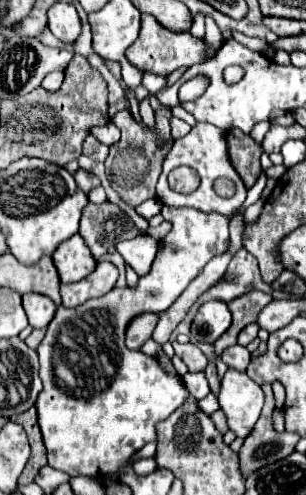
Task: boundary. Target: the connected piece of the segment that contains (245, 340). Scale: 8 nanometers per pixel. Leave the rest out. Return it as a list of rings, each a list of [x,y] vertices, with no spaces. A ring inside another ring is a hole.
[[[250,324],[250,326],[246,326],[242,332],[240,332],[240,336],[238,336],[238,344],[240,346],[248,346],[256,336],[258,336],[258,324]]]

